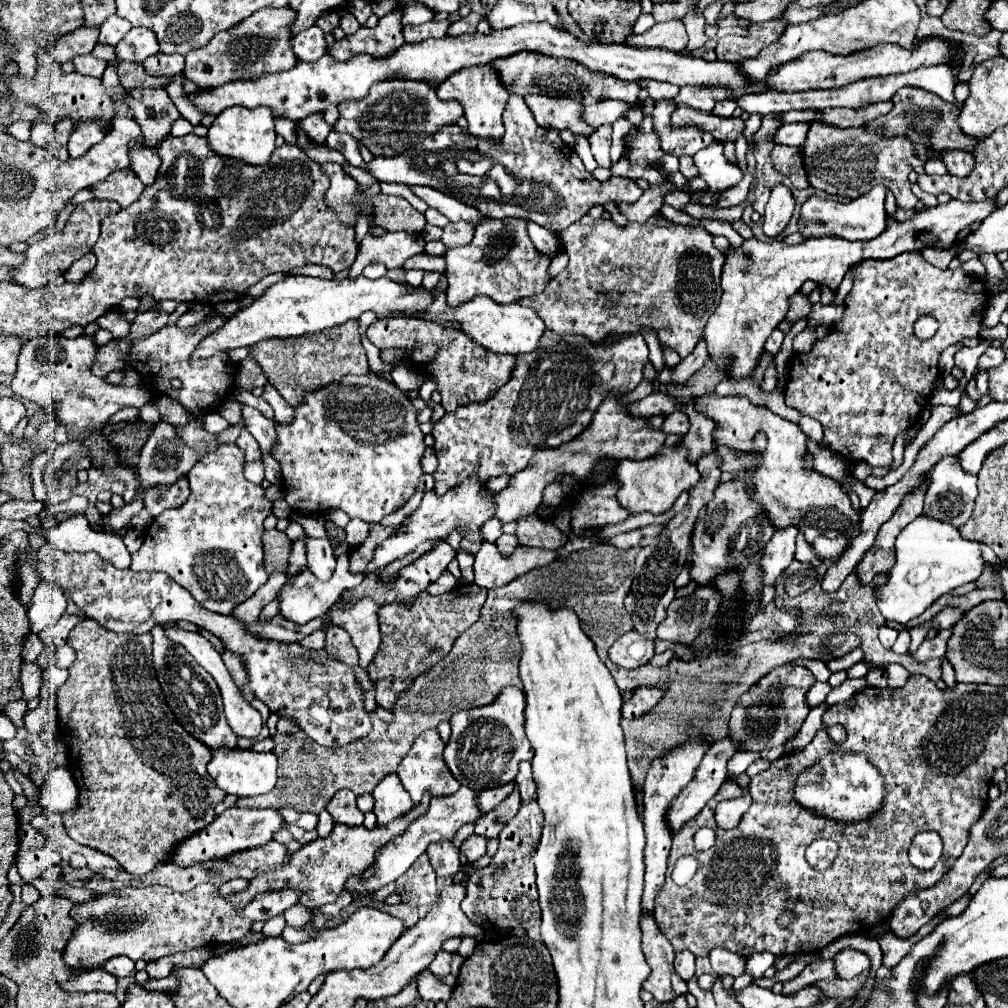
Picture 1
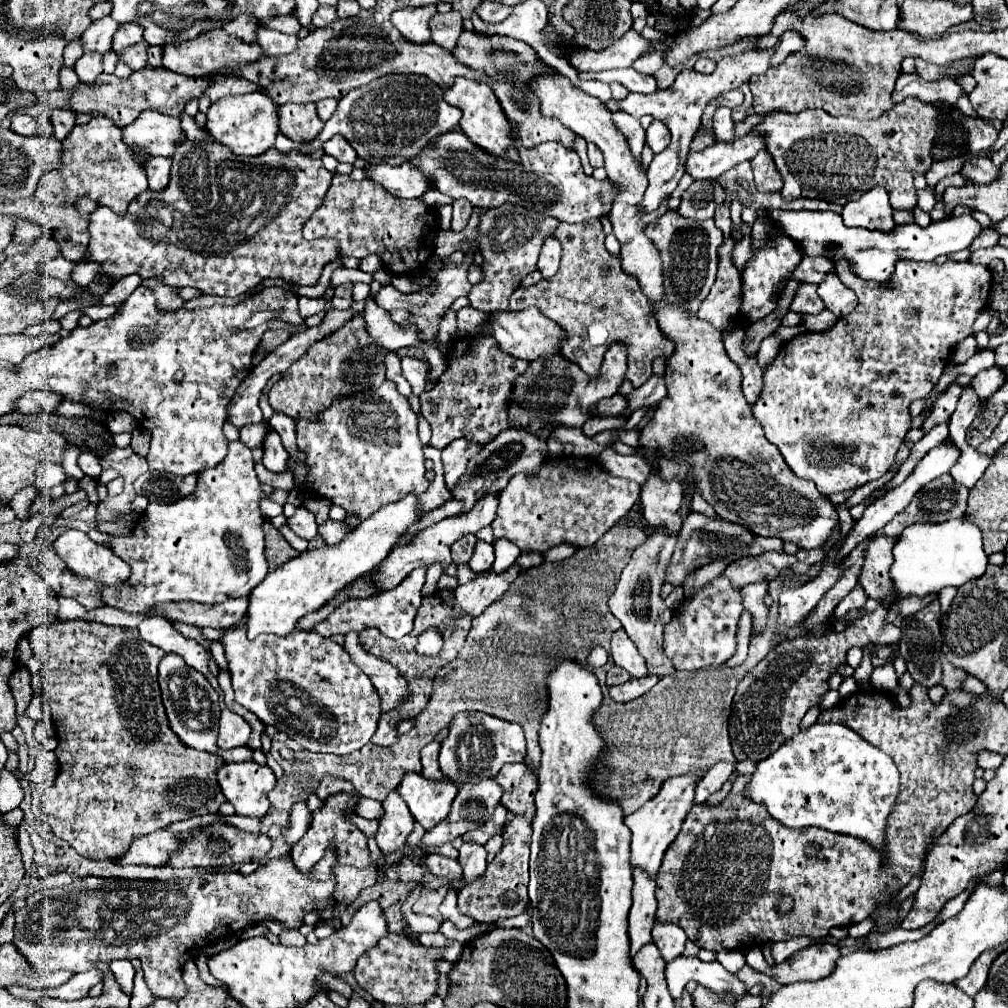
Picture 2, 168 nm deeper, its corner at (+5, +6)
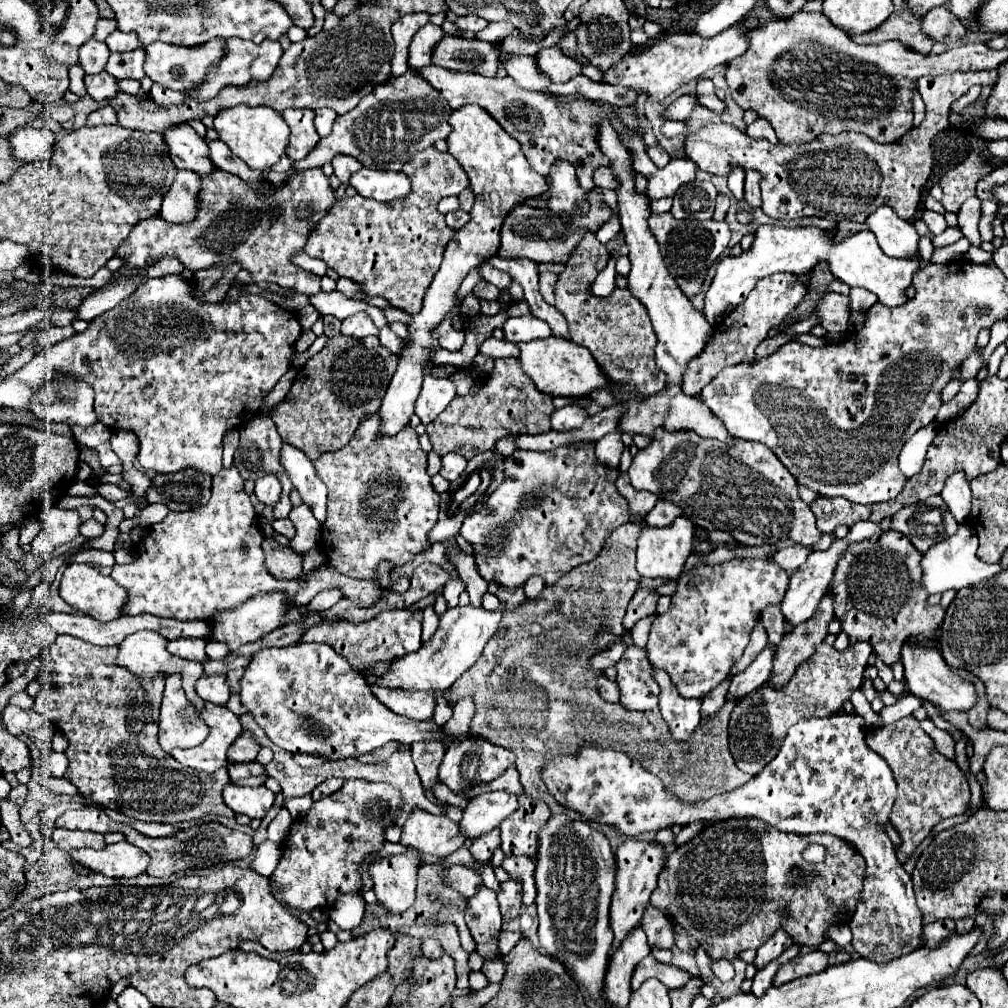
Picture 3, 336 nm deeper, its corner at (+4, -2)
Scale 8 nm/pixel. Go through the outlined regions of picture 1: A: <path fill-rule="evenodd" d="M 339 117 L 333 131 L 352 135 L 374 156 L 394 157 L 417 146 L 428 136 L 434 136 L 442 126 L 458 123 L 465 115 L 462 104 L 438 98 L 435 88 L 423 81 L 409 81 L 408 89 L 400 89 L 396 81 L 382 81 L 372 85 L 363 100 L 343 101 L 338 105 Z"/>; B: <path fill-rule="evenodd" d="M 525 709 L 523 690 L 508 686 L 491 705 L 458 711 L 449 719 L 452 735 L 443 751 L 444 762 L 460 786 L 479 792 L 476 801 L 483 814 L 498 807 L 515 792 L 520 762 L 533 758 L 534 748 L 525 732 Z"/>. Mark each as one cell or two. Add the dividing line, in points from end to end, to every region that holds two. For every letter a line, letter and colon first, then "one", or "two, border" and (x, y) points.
A: one
B: two, border (514, 782), (508, 781), (504, 784), (487, 787), (478, 791)

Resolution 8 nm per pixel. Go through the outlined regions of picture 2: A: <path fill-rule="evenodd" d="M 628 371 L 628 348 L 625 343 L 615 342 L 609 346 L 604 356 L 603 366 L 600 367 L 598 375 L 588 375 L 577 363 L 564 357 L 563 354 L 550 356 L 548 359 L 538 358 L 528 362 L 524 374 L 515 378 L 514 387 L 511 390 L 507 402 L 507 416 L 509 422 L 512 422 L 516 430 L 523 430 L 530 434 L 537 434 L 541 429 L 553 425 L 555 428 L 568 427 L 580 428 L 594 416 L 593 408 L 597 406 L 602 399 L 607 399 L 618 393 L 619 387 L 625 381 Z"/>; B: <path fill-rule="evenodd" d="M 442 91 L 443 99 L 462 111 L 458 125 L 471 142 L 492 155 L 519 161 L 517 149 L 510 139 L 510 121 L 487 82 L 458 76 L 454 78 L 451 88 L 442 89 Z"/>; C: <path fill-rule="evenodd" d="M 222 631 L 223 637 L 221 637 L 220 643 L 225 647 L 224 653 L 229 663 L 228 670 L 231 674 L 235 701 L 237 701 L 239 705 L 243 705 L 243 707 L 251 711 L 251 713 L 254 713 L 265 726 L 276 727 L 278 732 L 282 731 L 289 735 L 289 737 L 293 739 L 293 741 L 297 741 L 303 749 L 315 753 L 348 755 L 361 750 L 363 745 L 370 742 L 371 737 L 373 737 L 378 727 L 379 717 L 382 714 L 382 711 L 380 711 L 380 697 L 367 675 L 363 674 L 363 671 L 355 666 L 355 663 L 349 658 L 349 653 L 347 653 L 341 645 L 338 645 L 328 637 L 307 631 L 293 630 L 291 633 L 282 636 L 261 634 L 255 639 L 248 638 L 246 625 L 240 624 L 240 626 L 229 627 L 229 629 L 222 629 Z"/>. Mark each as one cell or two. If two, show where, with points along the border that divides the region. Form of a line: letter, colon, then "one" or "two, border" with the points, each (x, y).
A: one
B: one
C: one

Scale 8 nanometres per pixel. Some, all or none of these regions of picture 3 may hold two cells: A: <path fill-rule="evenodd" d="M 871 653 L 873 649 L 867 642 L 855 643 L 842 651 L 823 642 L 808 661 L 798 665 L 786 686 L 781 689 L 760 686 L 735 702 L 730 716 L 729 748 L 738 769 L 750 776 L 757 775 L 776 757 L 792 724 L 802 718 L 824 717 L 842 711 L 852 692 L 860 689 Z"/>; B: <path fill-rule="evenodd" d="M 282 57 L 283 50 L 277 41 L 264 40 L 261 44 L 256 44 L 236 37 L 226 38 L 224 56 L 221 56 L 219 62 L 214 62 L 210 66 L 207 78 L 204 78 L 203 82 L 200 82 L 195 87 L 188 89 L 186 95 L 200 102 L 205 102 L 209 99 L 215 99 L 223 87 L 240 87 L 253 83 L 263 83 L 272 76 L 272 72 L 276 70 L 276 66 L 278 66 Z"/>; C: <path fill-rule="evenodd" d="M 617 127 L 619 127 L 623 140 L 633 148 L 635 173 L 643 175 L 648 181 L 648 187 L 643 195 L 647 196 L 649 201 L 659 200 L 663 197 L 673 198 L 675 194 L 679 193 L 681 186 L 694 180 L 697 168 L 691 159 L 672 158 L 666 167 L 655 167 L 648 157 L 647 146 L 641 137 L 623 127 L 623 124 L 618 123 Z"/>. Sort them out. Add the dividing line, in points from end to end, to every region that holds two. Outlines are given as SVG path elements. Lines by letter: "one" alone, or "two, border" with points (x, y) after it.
A: one
B: one
C: one

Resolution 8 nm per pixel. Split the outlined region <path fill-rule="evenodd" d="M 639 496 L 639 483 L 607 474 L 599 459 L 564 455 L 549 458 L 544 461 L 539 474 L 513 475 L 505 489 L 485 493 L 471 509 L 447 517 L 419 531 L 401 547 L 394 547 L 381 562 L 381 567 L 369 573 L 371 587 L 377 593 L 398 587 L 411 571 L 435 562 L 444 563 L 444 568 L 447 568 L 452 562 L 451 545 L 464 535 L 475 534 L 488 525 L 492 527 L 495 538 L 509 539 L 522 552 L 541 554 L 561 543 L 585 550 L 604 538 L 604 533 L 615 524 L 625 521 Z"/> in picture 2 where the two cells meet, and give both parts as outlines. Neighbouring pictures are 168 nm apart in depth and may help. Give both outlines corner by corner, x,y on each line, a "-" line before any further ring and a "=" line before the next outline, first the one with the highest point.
561,455
544,461
537,475
513,475
507,487
500,491
499,506
490,526
495,538
509,539
522,552
536,551
541,554
561,543
570,543
585,550
604,538
604,533
615,524
625,521
627,513
638,502
639,496
639,483
607,474
599,459
=
498,491
485,493
478,501
475,501
471,509
461,512
459,515
454,515
454,517
447,517
447,519
445,518
435,523
435,525
419,531
411,541
401,545
401,547
394,547
387,555
387,558
381,562
381,567
373,569
369,573
371,575
371,587
377,593
398,587
399,583
403,582
403,579
411,574
411,571
418,570
422,566
431,566
435,562
444,563
444,568
447,568
452,562
450,547
453,543
464,538
464,535
475,534
477,531
481,531
483,527
490,526
493,523
499,506
499,494

